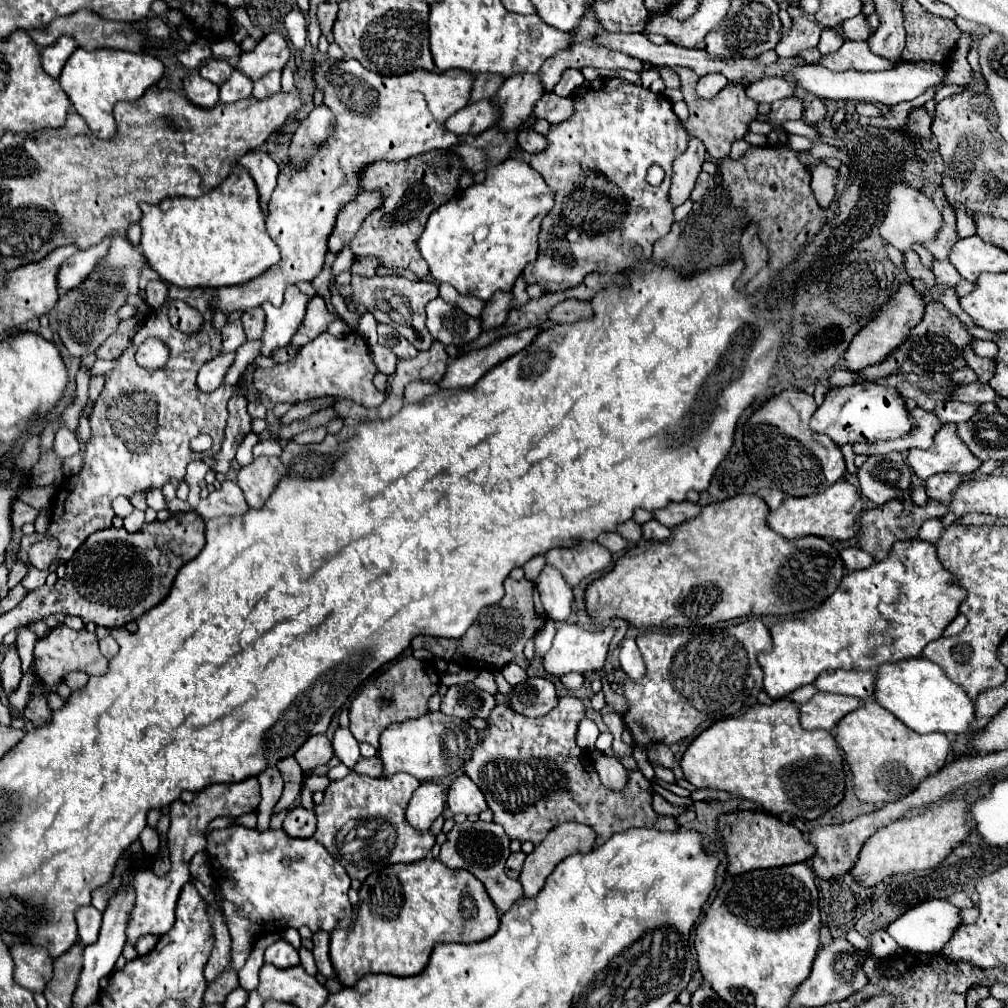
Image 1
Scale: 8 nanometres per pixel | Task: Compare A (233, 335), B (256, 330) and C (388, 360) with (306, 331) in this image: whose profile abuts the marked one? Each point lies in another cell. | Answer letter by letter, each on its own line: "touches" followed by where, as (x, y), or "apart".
A: apart
B: apart
C: apart

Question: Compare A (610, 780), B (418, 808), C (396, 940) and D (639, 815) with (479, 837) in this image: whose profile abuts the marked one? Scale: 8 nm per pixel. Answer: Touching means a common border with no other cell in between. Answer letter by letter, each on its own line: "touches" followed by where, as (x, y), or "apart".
A: apart
B: apart
C: touches (476, 879)
D: touches (503, 828)

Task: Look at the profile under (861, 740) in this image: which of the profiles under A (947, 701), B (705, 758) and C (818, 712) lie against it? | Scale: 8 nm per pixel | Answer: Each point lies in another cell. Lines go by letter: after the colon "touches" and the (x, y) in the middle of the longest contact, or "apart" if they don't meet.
A: touches (905, 723)
B: touches (837, 745)
C: touches (848, 713)

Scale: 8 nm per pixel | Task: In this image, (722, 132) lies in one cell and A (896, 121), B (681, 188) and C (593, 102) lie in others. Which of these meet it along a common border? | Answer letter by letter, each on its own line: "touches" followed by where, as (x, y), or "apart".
A: apart
B: touches (700, 141)
C: touches (685, 130)

